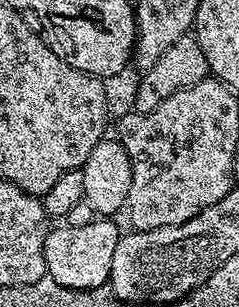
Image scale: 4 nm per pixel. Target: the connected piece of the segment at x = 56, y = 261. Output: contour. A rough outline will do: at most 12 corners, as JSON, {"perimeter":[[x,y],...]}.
{"perimeter":[[110,217],[51,226],[46,274],[77,291],[110,282],[120,230]]}

